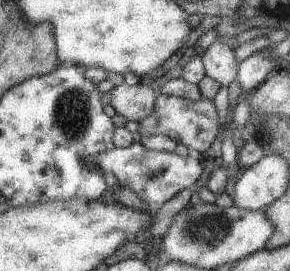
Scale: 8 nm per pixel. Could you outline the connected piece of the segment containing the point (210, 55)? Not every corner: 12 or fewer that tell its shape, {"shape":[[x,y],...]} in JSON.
{"shape":[[217,40],[199,54],[204,74],[228,86],[239,63]]}

